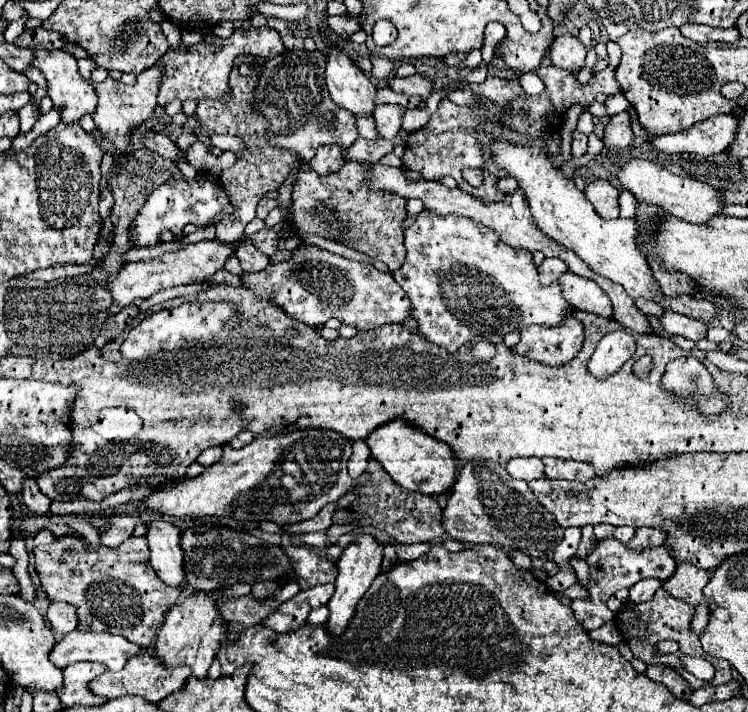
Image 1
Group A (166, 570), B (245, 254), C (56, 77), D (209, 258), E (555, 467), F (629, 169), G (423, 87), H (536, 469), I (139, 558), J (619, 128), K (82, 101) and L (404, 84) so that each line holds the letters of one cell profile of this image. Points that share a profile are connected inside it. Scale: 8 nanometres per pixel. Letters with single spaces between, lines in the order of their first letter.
A
B
C K
D
E
F
G L
H
I
J

